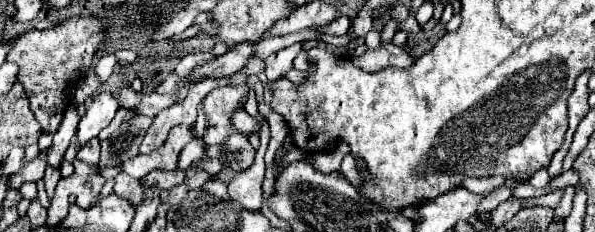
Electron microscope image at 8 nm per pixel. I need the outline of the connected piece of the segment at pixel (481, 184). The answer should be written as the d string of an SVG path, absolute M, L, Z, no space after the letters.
M495 175L482 178L467 177L463 181L462 186L466 187L471 192L487 196L489 192L500 188L501 184L503 184L503 177Z

